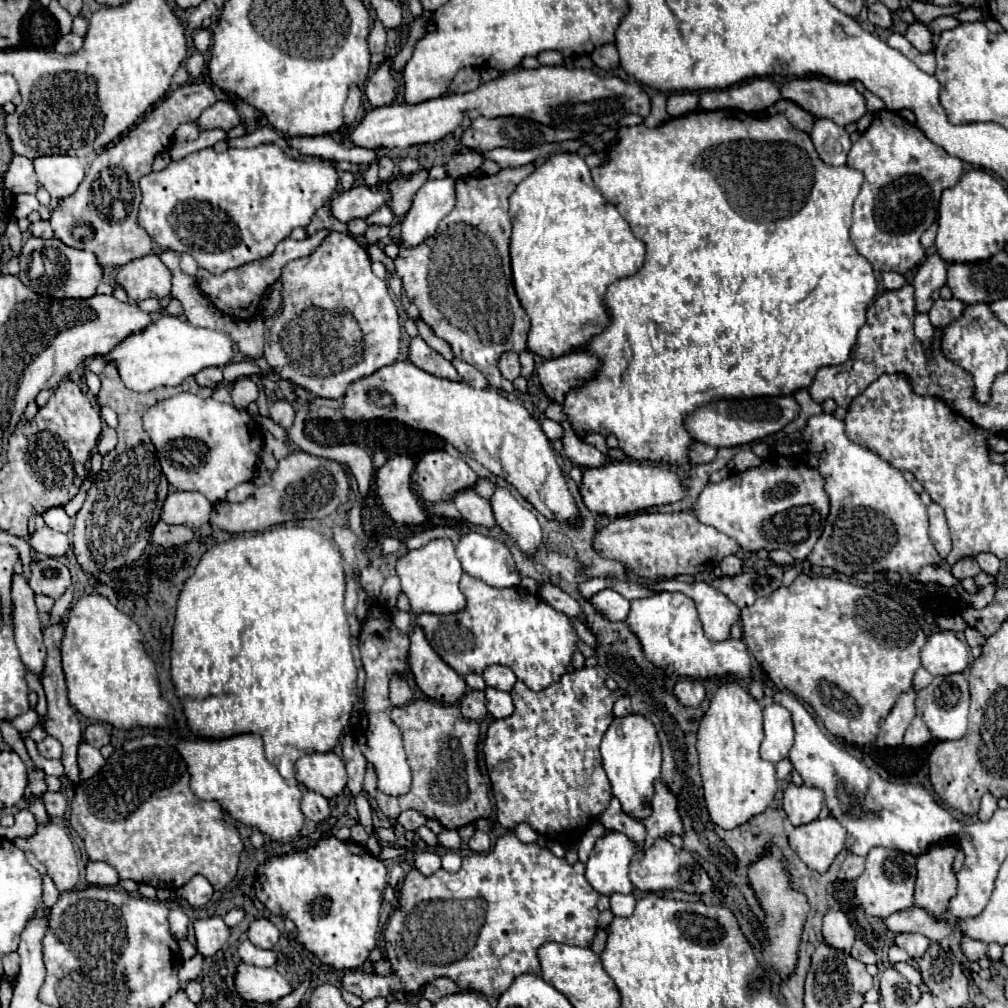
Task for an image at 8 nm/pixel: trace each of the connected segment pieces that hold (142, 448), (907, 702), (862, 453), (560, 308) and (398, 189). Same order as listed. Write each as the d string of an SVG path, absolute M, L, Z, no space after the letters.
M106 363L104 371L100 373L100 393L98 403L108 405L118 415L118 445L116 445L116 459L104 459L102 471L96 475L96 483L86 495L82 509L74 521L74 537L72 537L72 551L76 555L78 565L90 573L98 575L102 571L110 573L122 565L136 561L144 547L150 541L150 533L154 525L160 521L162 503L168 493L168 481L162 475L160 461L156 457L156 449L152 447L150 437L142 429L142 413L144 409L152 407L160 399L168 399L180 391L188 391L200 397L210 397L212 389L200 387L194 377L188 377L184 383L176 387L158 387L148 393L128 391L124 381L120 379L116 365Z
M908 691L908 693L900 695L896 707L890 711L890 715L884 721L884 725L880 727L880 733L876 737L876 745L878 747L898 747L898 745L902 745L904 731L906 731L908 723L916 715L914 699L916 699L914 691Z
M814 415L808 419L804 429L804 439L810 445L810 451L820 451L818 469L826 479L826 493L830 497L830 515L826 527L812 549L812 553L804 559L804 567L830 567L838 573L852 575L852 573L872 573L872 571L896 571L902 577L910 577L918 573L926 565L938 565L940 555L934 549L928 537L928 517L926 505L920 501L920 495L908 485L904 473L890 463L886 463L878 453L850 441L844 433L844 421L836 419L834 415Z
M556 153L536 167L532 175L520 181L510 195L510 217L514 225L510 241L514 289L532 321L528 349L544 359L568 355L574 349L584 347L610 325L610 311L604 305L604 293L614 281L640 271L646 259L646 245L632 235L626 219L616 211L616 207L600 195L590 169L576 153Z
M422 169L420 173L414 173L410 177L402 177L402 179L394 179L388 185L390 191L390 199L388 199L388 207L392 209L392 213L396 217L404 217L408 213L408 209L412 207L412 199L414 193L428 181L428 169Z

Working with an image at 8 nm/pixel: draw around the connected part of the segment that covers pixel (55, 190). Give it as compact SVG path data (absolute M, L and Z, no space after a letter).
M50 155L34 159L34 169L40 185L52 195L52 199L66 199L76 193L84 179L84 165L78 157Z

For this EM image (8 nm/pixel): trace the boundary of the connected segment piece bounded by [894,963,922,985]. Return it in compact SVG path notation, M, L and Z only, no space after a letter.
M896 963L894 965L910 983L914 983L914 985L920 985L922 983L922 977L920 977L920 971L916 971L910 963Z

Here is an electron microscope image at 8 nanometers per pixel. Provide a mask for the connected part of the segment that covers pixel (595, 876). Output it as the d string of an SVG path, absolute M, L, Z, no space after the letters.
M624 833L604 835L594 843L590 859L586 863L586 879L600 895L634 891L628 879L628 863L634 855L634 845Z

